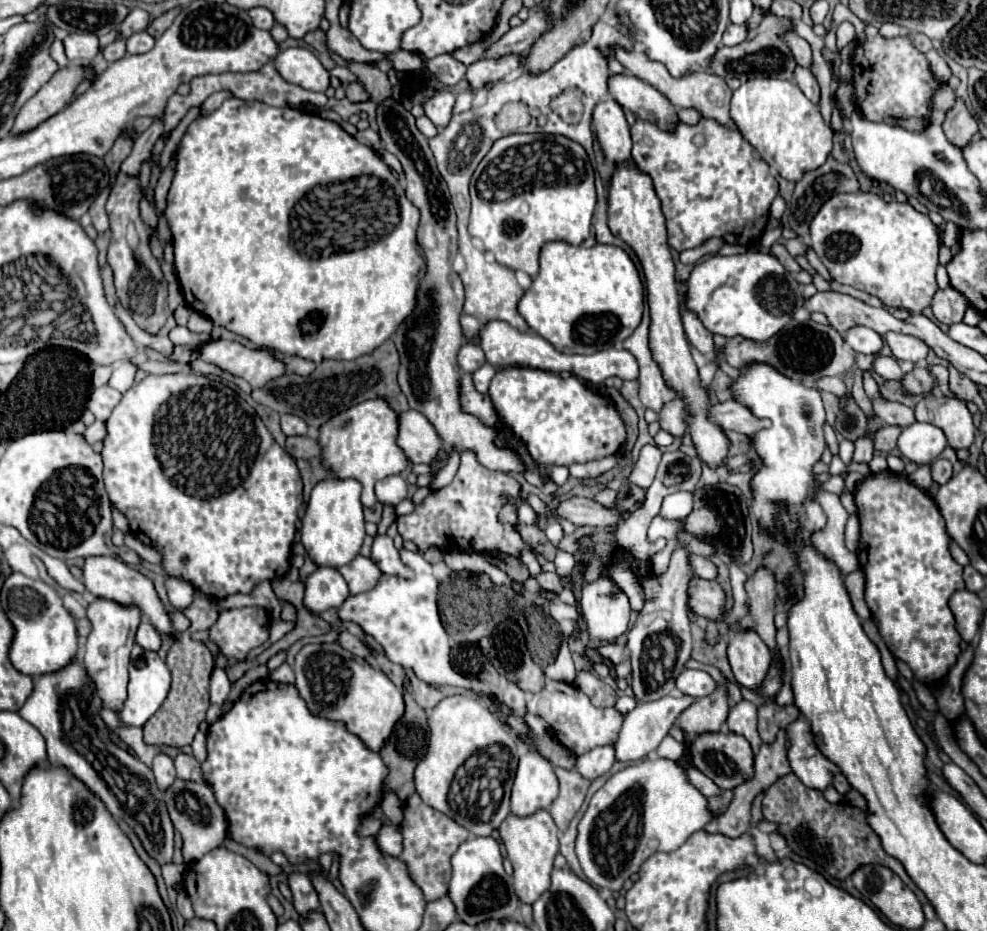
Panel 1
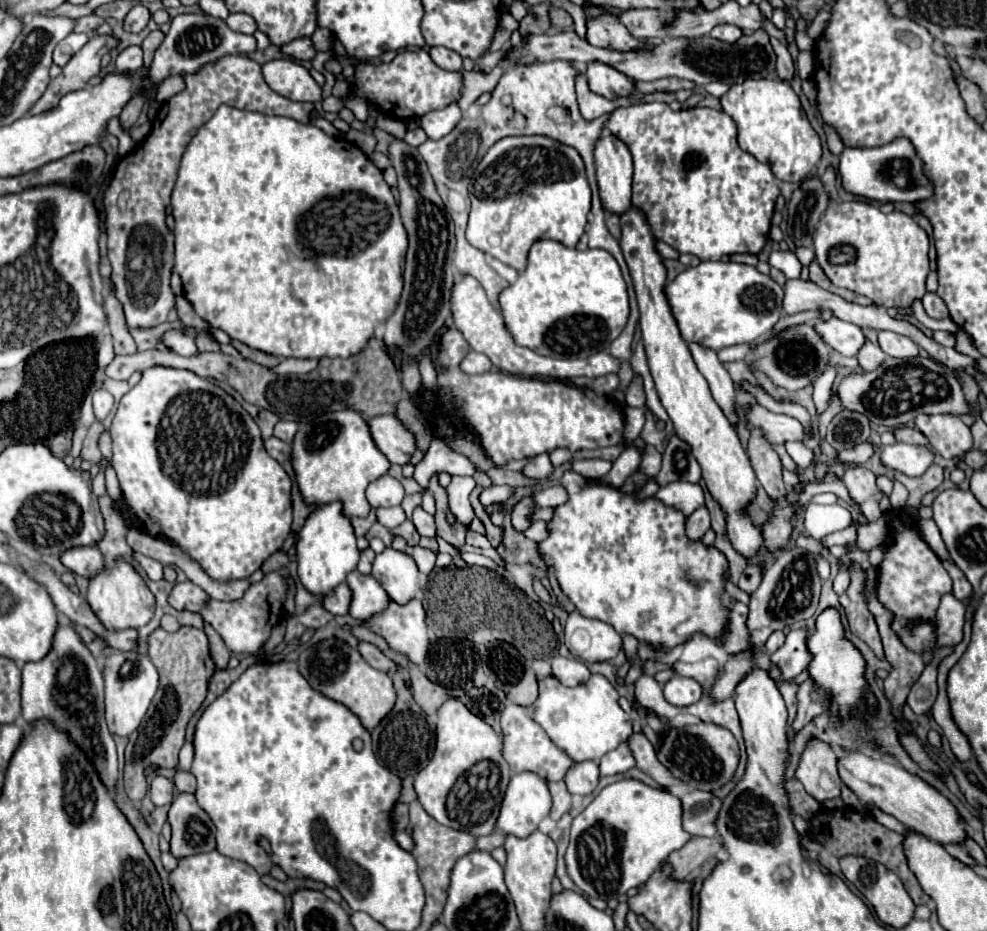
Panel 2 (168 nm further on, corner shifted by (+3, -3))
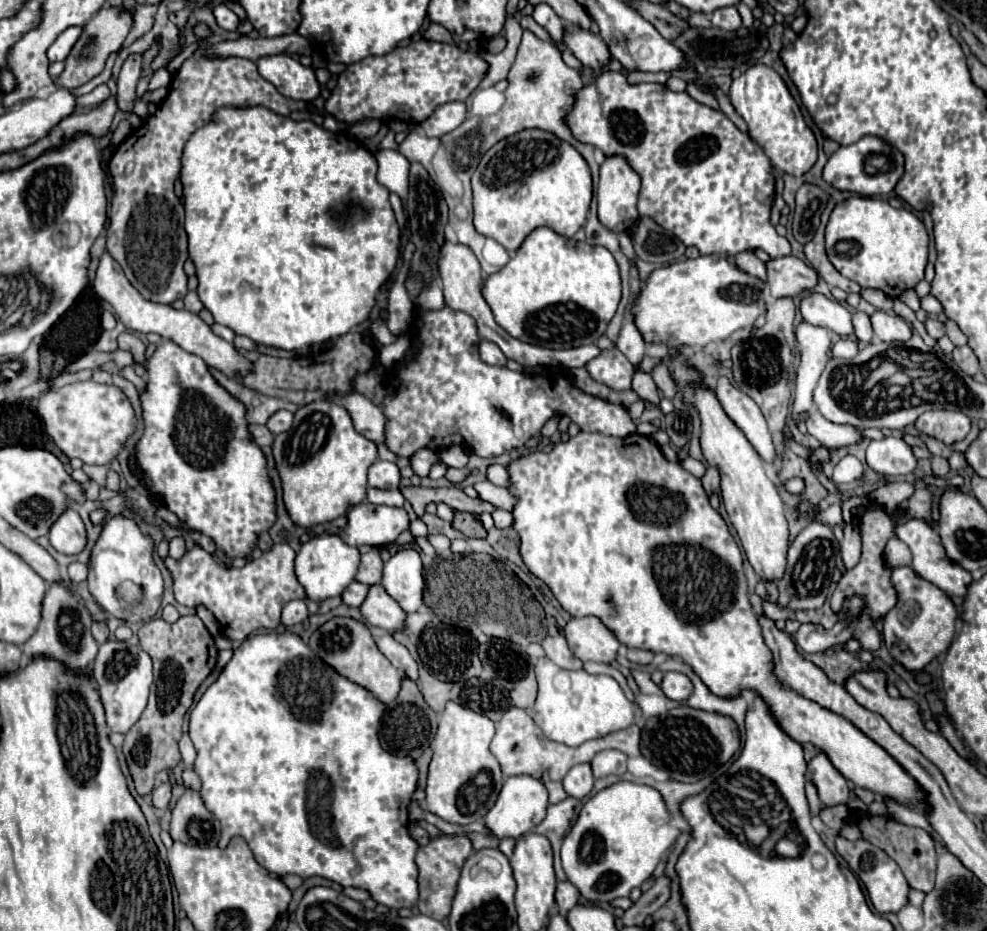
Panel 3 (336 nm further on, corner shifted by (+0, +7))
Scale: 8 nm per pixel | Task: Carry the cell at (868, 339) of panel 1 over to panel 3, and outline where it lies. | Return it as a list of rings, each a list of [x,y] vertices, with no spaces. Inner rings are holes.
[[[811,293],[801,299],[799,311],[805,321],[819,325],[819,327],[829,327],[839,335],[851,335],[853,333],[853,323],[851,323],[851,313],[835,299],[829,299],[821,293]]]

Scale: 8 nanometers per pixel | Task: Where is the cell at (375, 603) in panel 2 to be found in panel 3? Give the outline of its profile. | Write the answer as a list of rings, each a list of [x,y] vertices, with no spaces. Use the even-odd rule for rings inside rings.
[[[371,585],[369,595],[361,605],[361,613],[371,625],[387,631],[399,631],[405,625],[405,611],[387,595],[381,585]]]

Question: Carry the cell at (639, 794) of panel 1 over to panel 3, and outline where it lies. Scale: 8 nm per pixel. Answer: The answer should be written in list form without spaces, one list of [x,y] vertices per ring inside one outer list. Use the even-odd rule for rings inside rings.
[[[619,781],[619,783],[599,791],[595,797],[591,797],[583,805],[575,825],[571,827],[569,835],[563,841],[561,865],[563,865],[567,879],[577,887],[581,897],[587,901],[609,903],[617,897],[629,897],[631,889],[641,887],[651,877],[651,873],[655,871],[661,857],[669,851],[669,847],[673,845],[673,841],[679,835],[679,829],[671,827],[667,819],[669,819],[667,807],[665,807],[659,791],[655,791],[653,787]]]

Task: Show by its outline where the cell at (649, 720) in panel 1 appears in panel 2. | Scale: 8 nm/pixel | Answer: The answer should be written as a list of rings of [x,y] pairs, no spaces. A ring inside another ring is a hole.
[[[622,741],[614,751],[606,753],[600,759],[600,775],[624,773],[634,765],[636,765],[636,759],[632,757],[632,751],[628,749],[628,741]]]

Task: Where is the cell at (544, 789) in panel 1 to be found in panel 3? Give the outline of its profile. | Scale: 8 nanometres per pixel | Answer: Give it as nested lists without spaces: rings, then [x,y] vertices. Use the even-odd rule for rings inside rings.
[[[529,775],[509,777],[505,781],[495,805],[485,815],[485,827],[489,829],[491,837],[497,837],[497,839],[513,837],[513,839],[517,839],[523,833],[535,829],[543,821],[545,809],[547,809],[547,789],[539,779],[529,777]]]

